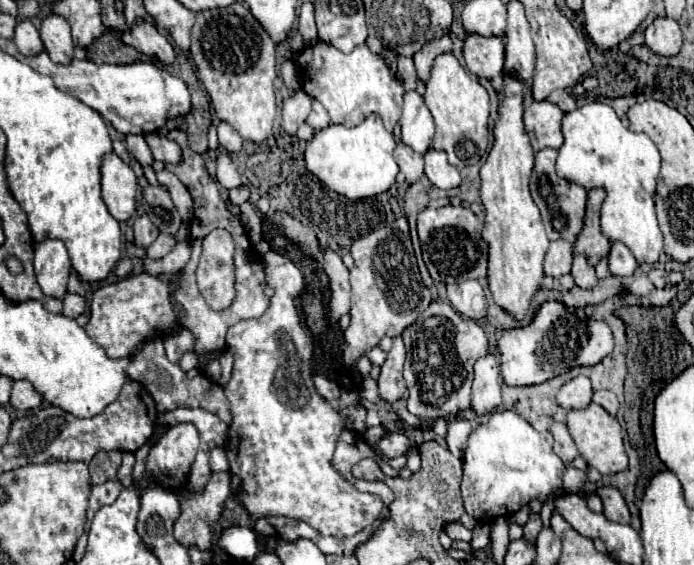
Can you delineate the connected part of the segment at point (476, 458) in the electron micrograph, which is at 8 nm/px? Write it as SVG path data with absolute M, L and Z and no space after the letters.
M496 411L468 437L462 477L464 509L476 521L490 519L492 523L496 517L510 517L520 505L528 505L534 499L544 503L550 495L562 493L564 471L566 465L552 451L552 441L546 435L514 411Z

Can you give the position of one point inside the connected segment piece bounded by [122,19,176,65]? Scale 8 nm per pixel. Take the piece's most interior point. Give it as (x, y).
(144, 37)

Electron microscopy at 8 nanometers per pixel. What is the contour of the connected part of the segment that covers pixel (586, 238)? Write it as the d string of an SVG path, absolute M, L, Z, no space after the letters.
M590 189L586 203L584 227L574 243L574 253L584 255L588 263L596 265L602 257L610 253L610 241L600 231L600 205L606 197L604 189Z

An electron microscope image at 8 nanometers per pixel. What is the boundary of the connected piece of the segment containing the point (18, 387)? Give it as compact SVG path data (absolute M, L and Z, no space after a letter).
M14 381L12 383L10 405L14 409L18 409L18 411L30 411L30 409L38 409L42 405L42 397L32 387L32 383L28 383L28 381Z

